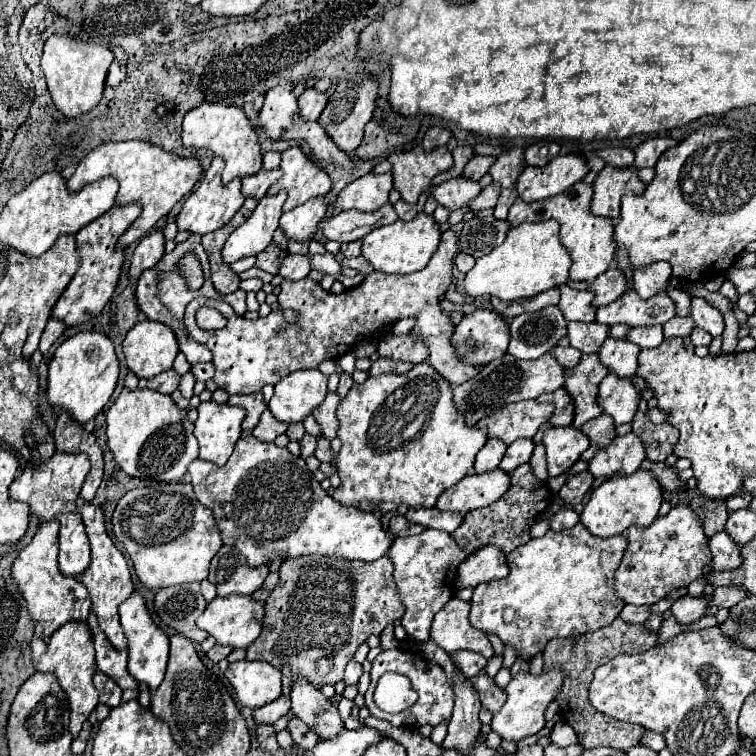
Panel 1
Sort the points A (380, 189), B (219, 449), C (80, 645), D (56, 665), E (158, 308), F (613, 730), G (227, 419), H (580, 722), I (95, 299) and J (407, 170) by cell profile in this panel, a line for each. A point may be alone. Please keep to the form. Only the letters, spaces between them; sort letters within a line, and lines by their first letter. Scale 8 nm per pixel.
A
B G
C D
E
F H
I
J

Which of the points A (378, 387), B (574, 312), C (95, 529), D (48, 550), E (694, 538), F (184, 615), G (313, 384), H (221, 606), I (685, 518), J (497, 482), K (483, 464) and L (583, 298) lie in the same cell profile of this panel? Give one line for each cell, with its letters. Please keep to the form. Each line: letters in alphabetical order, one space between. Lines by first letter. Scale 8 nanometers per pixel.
A
B L
C
D
E I
F
G
H
J
K

